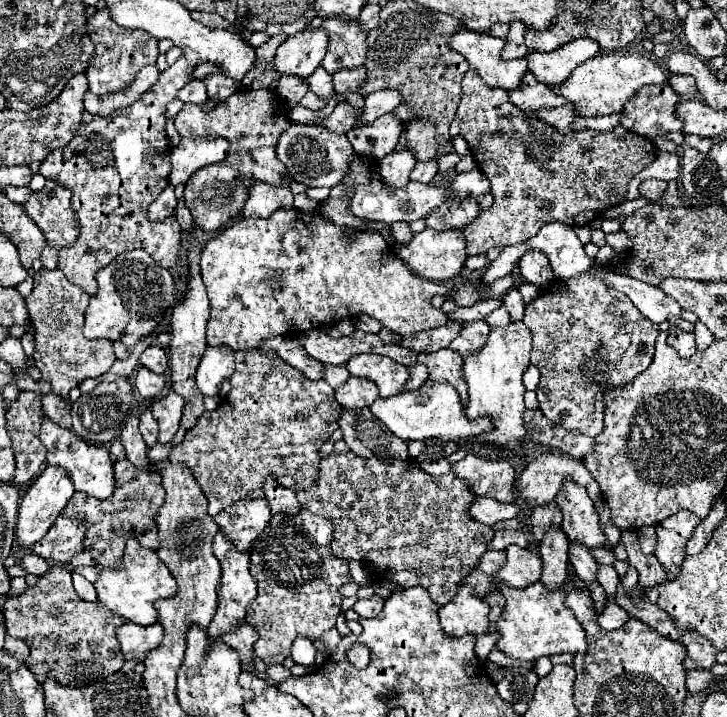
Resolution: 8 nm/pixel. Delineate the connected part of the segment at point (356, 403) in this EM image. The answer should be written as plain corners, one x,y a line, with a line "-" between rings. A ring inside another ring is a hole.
351,376
349,382
341,384
335,390
335,398
343,408
365,408
379,398
379,390
375,382
369,382
367,378

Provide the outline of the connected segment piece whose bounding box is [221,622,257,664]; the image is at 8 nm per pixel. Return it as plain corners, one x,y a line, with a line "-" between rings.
243,622
243,626
237,626
237,630
231,630
231,632
223,634
221,640
227,646
231,646
231,648
235,648
239,652
243,664
249,664
251,662
249,660
251,650
253,650
253,644
257,640
257,630
253,630
253,626
249,626
247,622

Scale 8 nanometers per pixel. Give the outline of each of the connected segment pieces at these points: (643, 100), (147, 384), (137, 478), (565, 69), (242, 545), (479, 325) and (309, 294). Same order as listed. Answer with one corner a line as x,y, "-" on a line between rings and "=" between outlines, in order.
667,82
661,86
643,86
633,102
625,106
621,126
651,140
665,132
683,132
677,104
679,96
673,94
673,88
=
139,366
135,372
135,388
143,398
155,398
165,388
165,376
153,374
149,368
=
119,460
113,464
113,468
115,468
115,492
111,498
97,500
97,498
89,498
87,494
75,492
73,498
67,502
67,506
63,508
63,514
85,518
85,526
87,526
85,550
93,556
99,568
119,566
119,558
129,538
137,538
141,546
155,548
155,550
161,544
157,534
159,530
155,524
155,514
161,508
161,502
165,498
161,475
155,470
137,472
137,468
129,460
=
577,38
553,52
531,52
527,54
529,60
529,70
535,74
535,78
543,84
549,86
561,86
563,82
569,80
569,74
583,64
585,60
597,56
601,48
597,42
589,38
=
243,498
215,516
217,526
227,534
237,550
249,550
251,542
271,520
267,498
=
475,320
475,322
461,322
461,332
459,336
451,342
451,348
459,354
477,350
485,344
489,334
489,324
485,320
=
281,208
269,218
237,218
219,230
201,252
201,276
211,300
211,318
207,324
209,346
227,344
233,350
255,350
261,342
279,334
301,336
307,330
333,326
339,320
371,316
385,328
399,334
415,334
447,324
447,314
431,306
435,294
447,294
443,282
415,276
403,260
385,242
381,232
353,230
333,224
319,216
319,224
311,224
313,216
297,208

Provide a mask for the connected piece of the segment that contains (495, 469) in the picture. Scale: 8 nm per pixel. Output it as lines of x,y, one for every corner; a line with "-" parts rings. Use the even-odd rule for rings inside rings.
469,454
465,460
451,466
451,470
459,476
469,480
471,490
477,496
491,496
499,502
515,502
513,484
515,484
515,470
503,458
481,458

